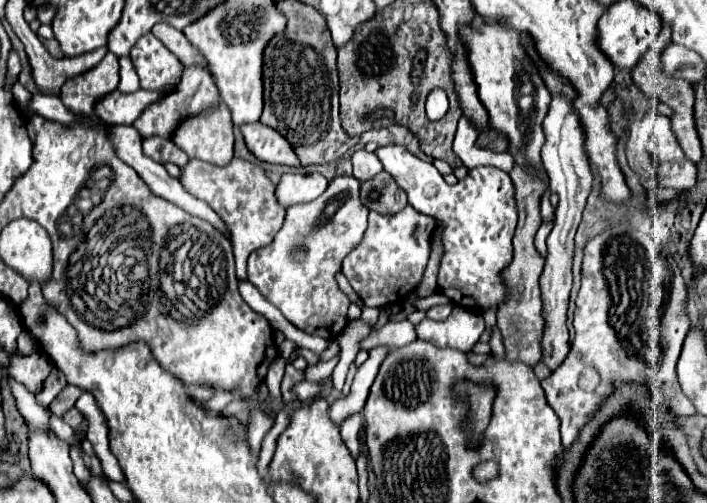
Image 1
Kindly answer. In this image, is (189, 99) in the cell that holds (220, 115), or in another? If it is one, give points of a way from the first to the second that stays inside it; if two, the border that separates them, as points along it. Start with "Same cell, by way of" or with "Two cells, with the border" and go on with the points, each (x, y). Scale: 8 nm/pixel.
Two cells, with the border (171, 139), (173, 132), (178, 128), (182, 119), (201, 113), (211, 106), (216, 106), (219, 98)

